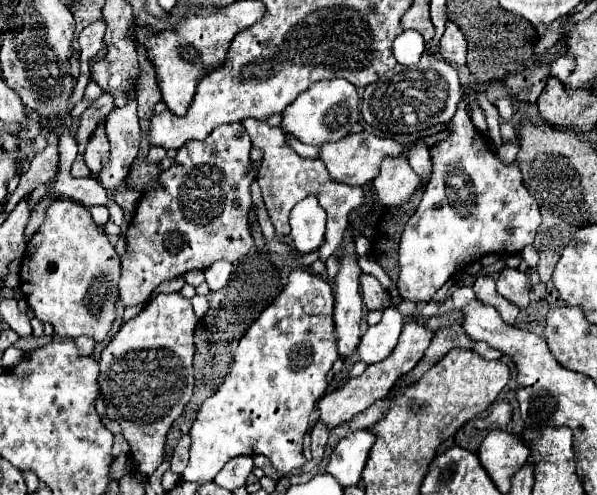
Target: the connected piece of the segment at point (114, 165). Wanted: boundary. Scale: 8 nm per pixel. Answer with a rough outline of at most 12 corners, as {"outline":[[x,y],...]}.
{"outline":[[136,97],[106,117],[110,157],[98,173],[108,193],[138,155]]}

